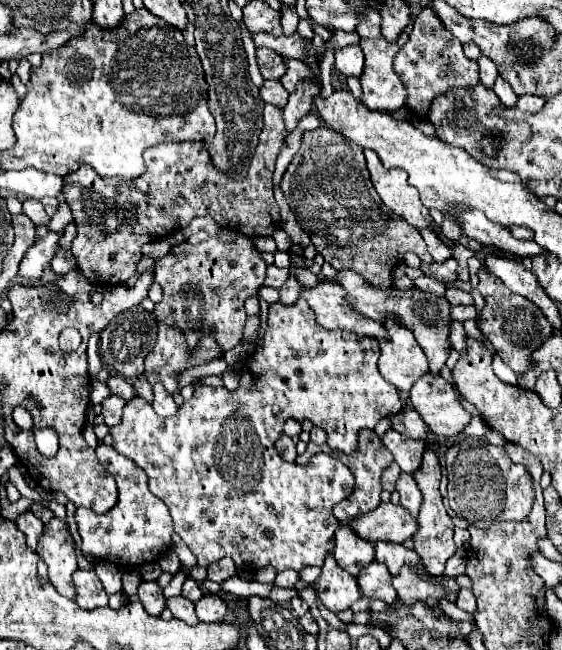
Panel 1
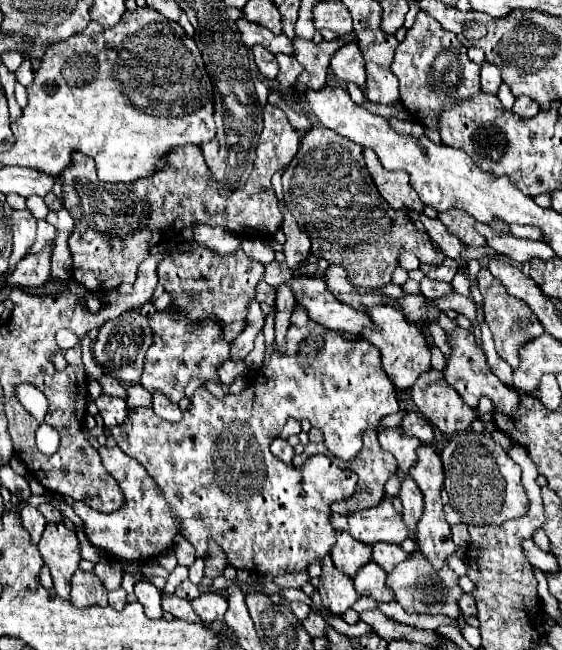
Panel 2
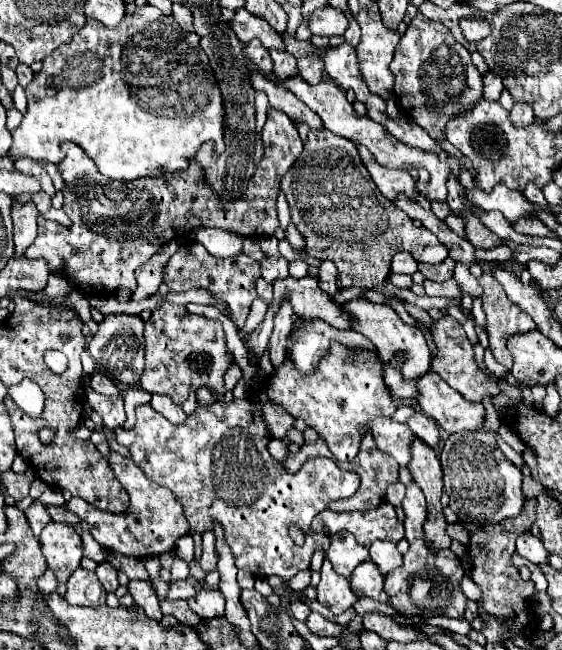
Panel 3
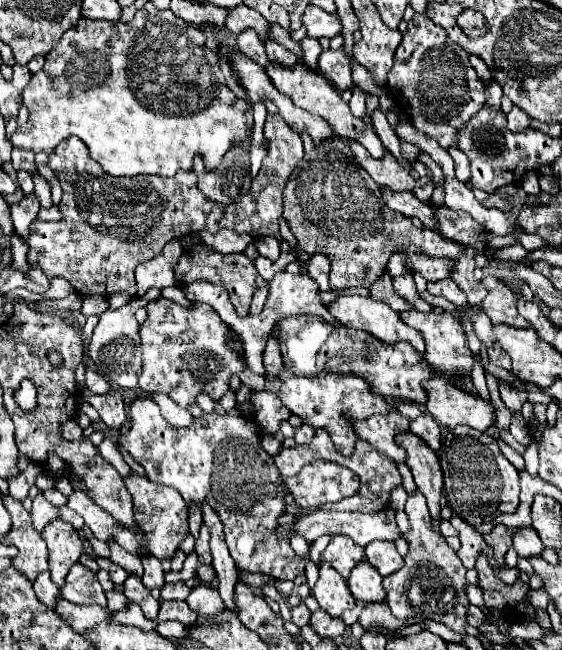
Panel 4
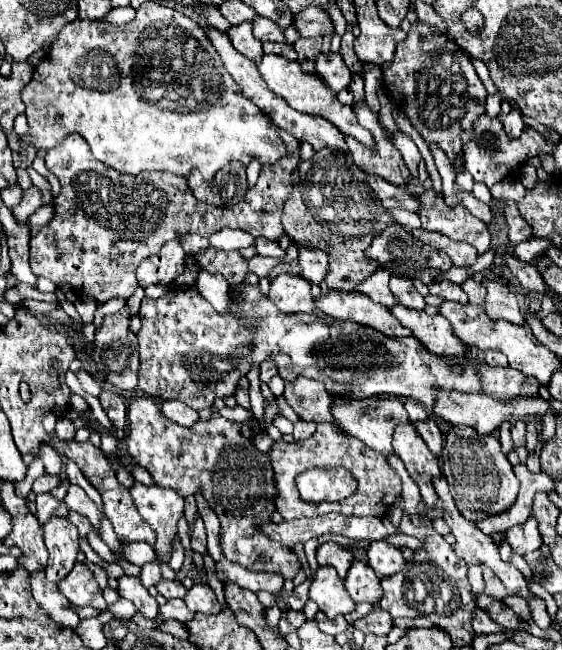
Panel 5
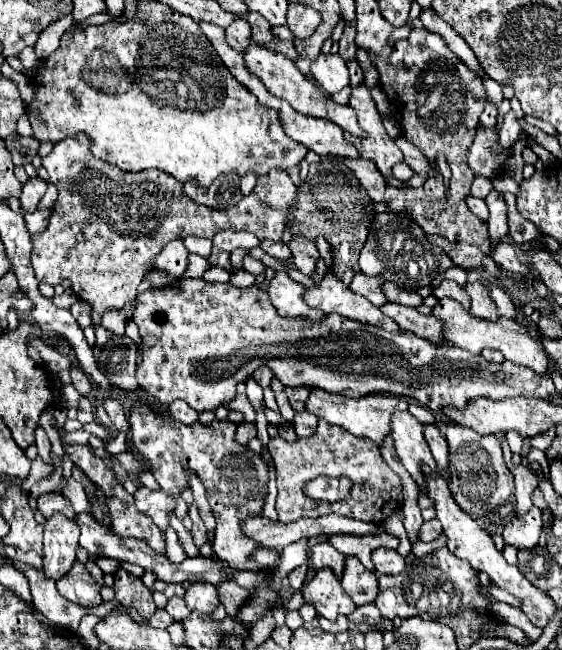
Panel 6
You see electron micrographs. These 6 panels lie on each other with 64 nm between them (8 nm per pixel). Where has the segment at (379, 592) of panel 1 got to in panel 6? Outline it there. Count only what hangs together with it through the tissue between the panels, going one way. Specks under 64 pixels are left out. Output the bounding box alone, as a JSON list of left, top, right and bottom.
[340,556,378,606]

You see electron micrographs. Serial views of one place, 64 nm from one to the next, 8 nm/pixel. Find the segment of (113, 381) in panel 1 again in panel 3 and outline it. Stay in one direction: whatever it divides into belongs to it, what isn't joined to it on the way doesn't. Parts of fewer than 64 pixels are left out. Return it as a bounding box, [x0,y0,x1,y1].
[90,372,120,394]

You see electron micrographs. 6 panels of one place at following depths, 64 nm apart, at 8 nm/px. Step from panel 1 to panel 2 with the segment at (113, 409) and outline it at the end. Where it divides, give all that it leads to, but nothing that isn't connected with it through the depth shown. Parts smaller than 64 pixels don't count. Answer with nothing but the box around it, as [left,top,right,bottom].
[94,394,128,430]

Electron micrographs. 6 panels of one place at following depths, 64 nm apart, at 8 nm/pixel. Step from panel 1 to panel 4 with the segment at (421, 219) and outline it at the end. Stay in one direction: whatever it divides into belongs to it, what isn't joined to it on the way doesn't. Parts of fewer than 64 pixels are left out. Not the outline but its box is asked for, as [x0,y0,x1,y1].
[350,142,416,190]

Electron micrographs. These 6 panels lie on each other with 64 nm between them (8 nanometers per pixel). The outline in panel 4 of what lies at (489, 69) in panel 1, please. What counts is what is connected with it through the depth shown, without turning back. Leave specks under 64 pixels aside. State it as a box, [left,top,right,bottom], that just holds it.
[486,80,502,108]

